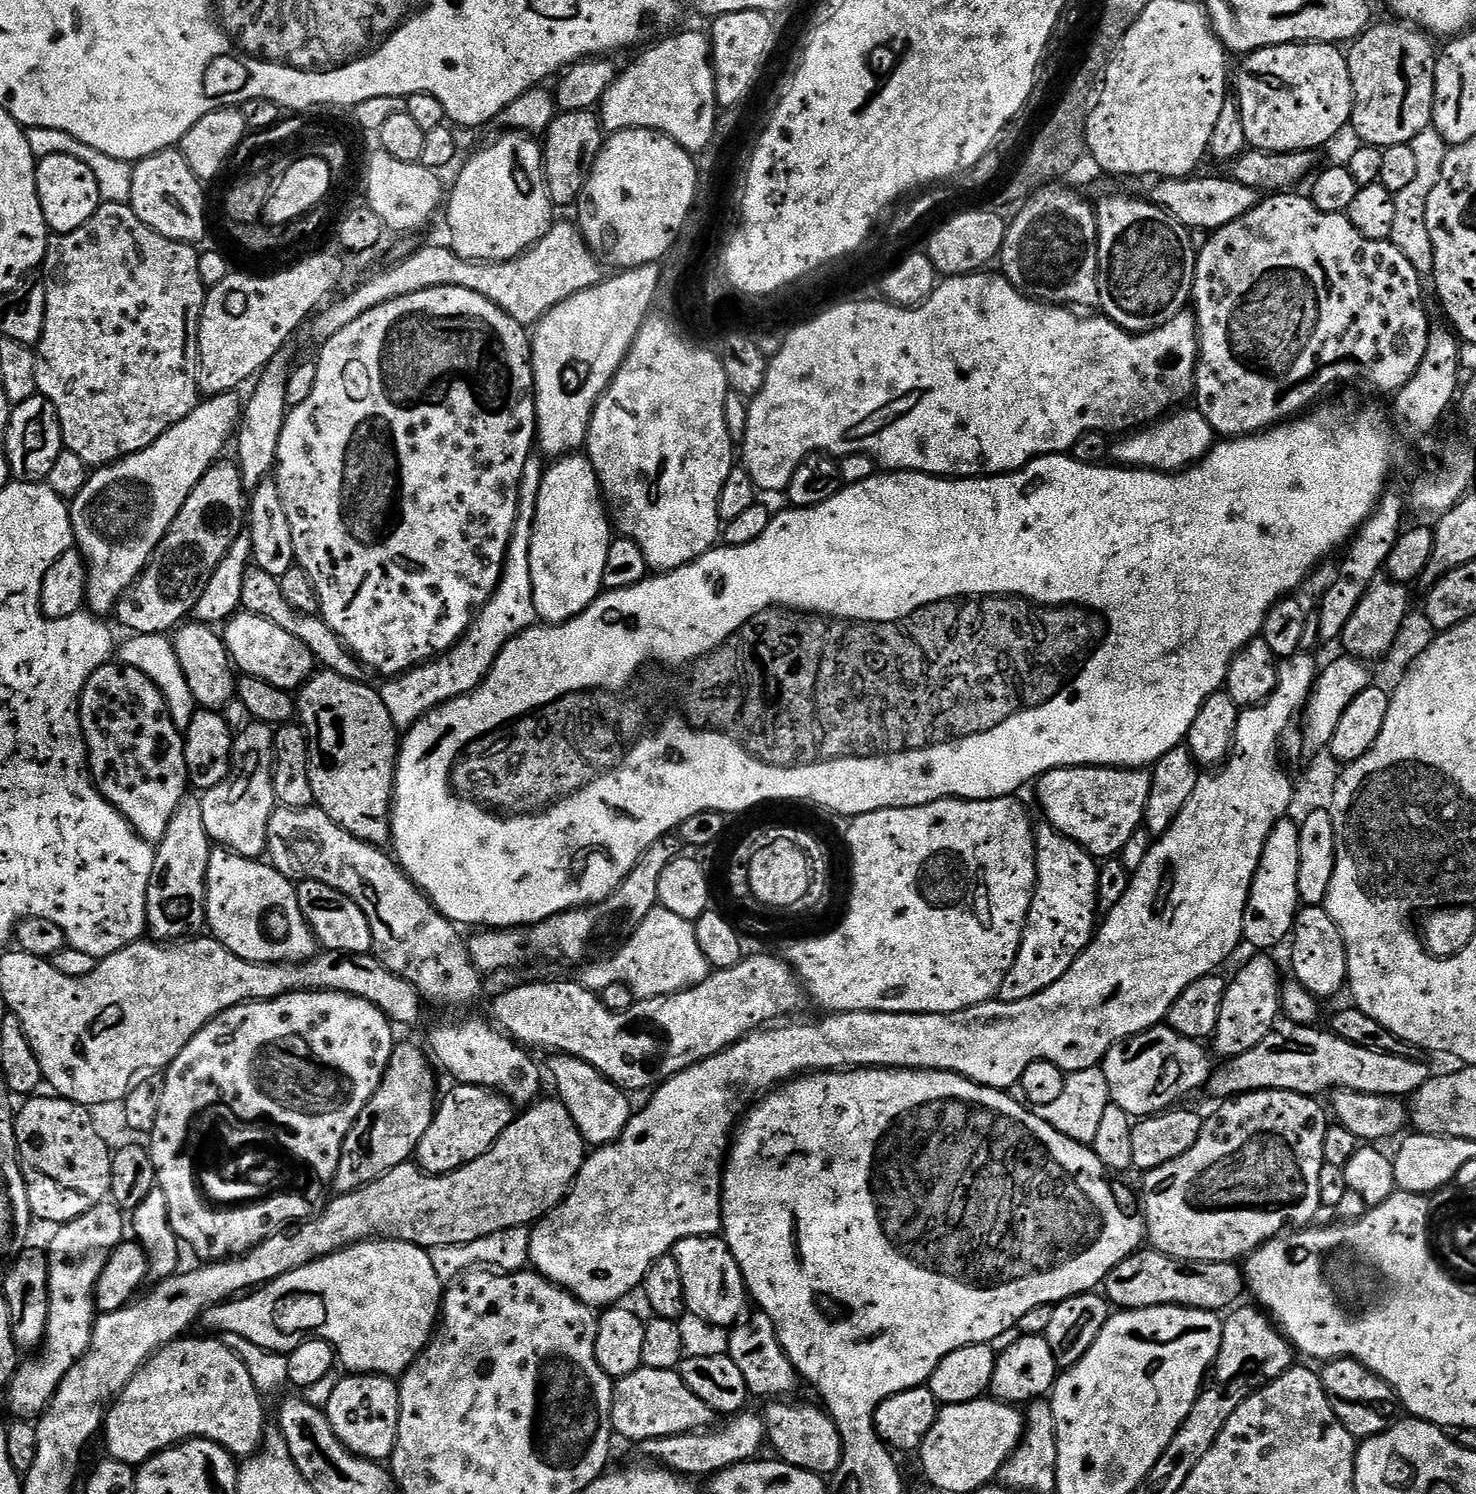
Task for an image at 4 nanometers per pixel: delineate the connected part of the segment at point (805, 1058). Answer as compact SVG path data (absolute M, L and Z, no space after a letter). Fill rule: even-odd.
M1297 654L1289 656L1279 661L1276 670L1276 685L1270 694L1261 704L1255 704L1252 708L1241 711L1236 727L1236 737L1232 743L1232 751L1227 760L1219 765L1207 776L1201 775L1196 784L1194 794L1190 794L1190 802L1182 806L1178 818L1167 828L1163 834L1151 845L1145 856L1145 861L1138 870L1131 873L1126 894L1114 907L1099 921L1098 927L1093 935L1092 941L1088 943L1083 954L1074 961L1070 970L1054 982L1046 990L1034 994L1030 998L1022 998L1022 1002L1006 1002L999 998L987 1000L985 1004L979 1004L973 1008L967 1008L954 1014L922 1014L917 1016L906 1012L837 1012L835 1014L824 1014L821 1020L816 1020L813 1024L792 1024L796 1022L784 1022L779 1026L765 1026L759 1032L751 1032L748 1036L743 1036L736 1044L731 1044L725 1052L714 1054L710 1058L700 1061L699 1064L692 1064L689 1068L683 1068L676 1076L671 1076L663 1081L651 1093L648 1105L644 1109L637 1111L630 1118L626 1130L621 1134L619 1140L612 1144L606 1144L595 1149L596 1152L585 1159L580 1168L580 1173L576 1176L576 1181L572 1183L567 1196L552 1209L548 1215L537 1220L531 1229L530 1254L528 1255L531 1267L539 1272L541 1276L547 1278L551 1284L557 1284L564 1288L572 1296L578 1297L584 1304L593 1310L607 1310L619 1305L632 1291L639 1289L643 1285L648 1271L663 1256L669 1255L675 1249L678 1242L686 1238L695 1236L714 1236L721 1231L724 1219L724 1206L722 1203L722 1173L726 1163L726 1153L730 1148L730 1141L734 1136L734 1129L738 1121L745 1115L746 1110L751 1109L765 1094L773 1091L781 1082L787 1082L793 1078L799 1078L805 1074L815 1074L818 1072L834 1072L837 1070L855 1070L858 1068L891 1068L893 1070L931 1070L934 1072L956 1072L959 1076L965 1076L976 1084L983 1084L985 1088L998 1088L1008 1090L1019 1085L1022 1074L1026 1066L1030 1066L1039 1060L1045 1060L1057 1066L1065 1072L1077 1072L1087 1068L1097 1067L1103 1061L1104 1055L1110 1051L1114 1044L1119 1044L1128 1039L1129 1036L1137 1036L1140 1032L1145 1032L1147 1028L1157 1027L1167 1017L1170 1006L1194 982L1203 976L1211 976L1217 971L1216 968L1239 944L1244 940L1244 911L1248 905L1248 895L1254 882L1254 874L1258 870L1258 862L1262 858L1262 850L1266 846L1266 838L1270 838L1270 830L1278 821L1285 819L1288 815L1294 780L1288 777L1286 769L1280 765L1280 739L1288 732L1288 727L1292 724L1292 719L1299 717L1303 713L1305 704L1312 694L1313 687L1318 675L1318 663L1312 656Z

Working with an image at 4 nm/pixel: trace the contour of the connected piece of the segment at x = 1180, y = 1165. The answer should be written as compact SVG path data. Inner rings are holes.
M1248 1092L1245 1096L1235 1097L1219 1105L1220 1109L1204 1120L1204 1129L1200 1131L1198 1142L1186 1150L1178 1158L1158 1166L1153 1172L1147 1173L1144 1179L1144 1197L1138 1203L1144 1217L1146 1240L1155 1251L1171 1256L1173 1260L1197 1260L1198 1262L1222 1262L1231 1264L1243 1261L1261 1248L1268 1240L1274 1240L1285 1230L1303 1230L1313 1223L1316 1215L1322 1212L1320 1195L1318 1194L1318 1174L1322 1174L1324 1155L1322 1142L1330 1127L1330 1116L1320 1109L1319 1099L1303 1096L1297 1092Z

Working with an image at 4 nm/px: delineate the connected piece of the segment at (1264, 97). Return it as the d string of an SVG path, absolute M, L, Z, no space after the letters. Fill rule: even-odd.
M1309 42L1306 44L1279 44L1269 48L1260 48L1257 52L1249 52L1243 57L1240 69L1234 72L1234 103L1242 114L1242 130L1246 130L1246 138L1249 145L1258 152L1310 152L1320 150L1323 144L1328 144L1343 128L1349 127L1352 119L1352 83L1350 82L1350 70L1348 58L1343 51L1334 44L1318 44Z

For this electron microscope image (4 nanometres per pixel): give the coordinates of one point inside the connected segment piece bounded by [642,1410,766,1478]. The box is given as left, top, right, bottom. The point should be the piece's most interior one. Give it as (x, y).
(700, 1453)

